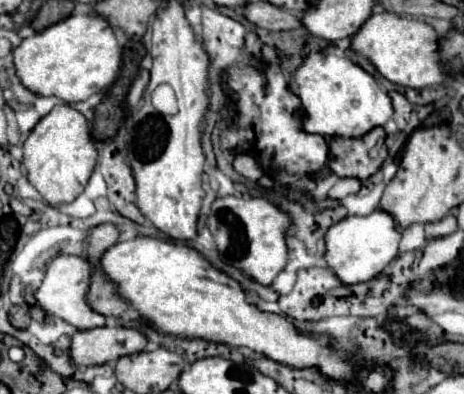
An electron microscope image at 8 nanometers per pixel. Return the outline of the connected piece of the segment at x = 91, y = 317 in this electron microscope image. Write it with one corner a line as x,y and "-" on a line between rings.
64,254
64,256
58,256
50,262
48,270
46,270
46,278
42,282
42,286
34,292
34,296
38,298
38,304
66,320
68,324
74,324
76,328
80,330
88,330
88,328
98,328
98,326
104,326
106,324
106,318
102,314
96,314
90,306
88,306
88,286
90,286
90,274
92,274
92,264
86,256
74,256
74,254

